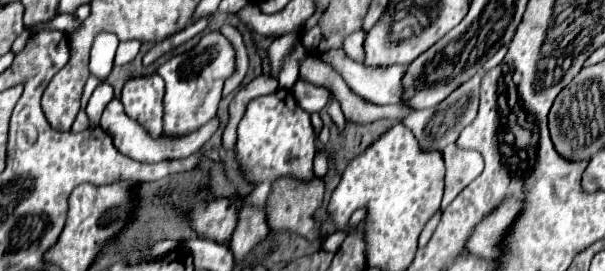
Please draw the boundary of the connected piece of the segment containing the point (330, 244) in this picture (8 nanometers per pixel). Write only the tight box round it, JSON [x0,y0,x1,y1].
[321,230,349,252]

